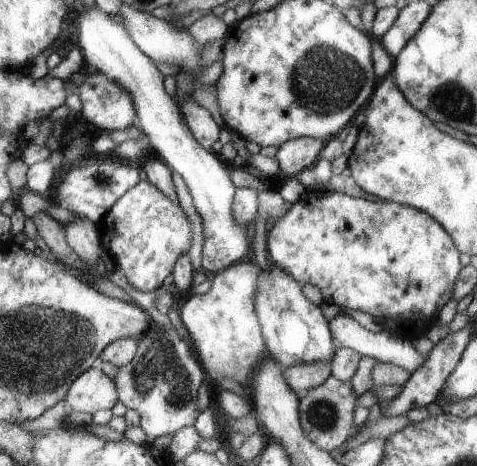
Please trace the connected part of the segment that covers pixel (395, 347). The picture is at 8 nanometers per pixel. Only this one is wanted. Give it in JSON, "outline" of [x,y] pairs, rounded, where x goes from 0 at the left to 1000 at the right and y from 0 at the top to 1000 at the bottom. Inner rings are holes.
{"outline":[[[694,670],[690,691],[694,693],[694,708],[702,721],[704,742],[711,747],[727,745],[759,766],[771,764],[771,768],[784,768],[801,779],[832,783],[860,803],[878,794],[878,788],[893,775],[895,762],[878,760],[862,734],[845,721],[828,721],[818,710],[807,708],[784,717],[784,712],[763,706],[734,678],[700,676],[698,670]]]}

